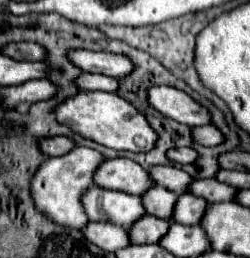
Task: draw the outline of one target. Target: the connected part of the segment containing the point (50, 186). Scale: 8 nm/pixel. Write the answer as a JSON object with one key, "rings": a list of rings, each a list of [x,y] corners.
{"rings":[[[76,147],[74,151],[70,151],[68,155],[60,155],[60,157],[50,157],[34,175],[32,181],[32,199],[36,203],[36,207],[40,211],[44,211],[44,215],[48,215],[52,221],[62,223],[66,227],[76,227],[76,229],[84,229],[90,219],[84,211],[84,191],[88,191],[88,187],[94,187],[94,179],[92,173],[96,173],[96,167],[100,167],[100,163],[104,163],[104,155],[96,149],[90,147]]]}

